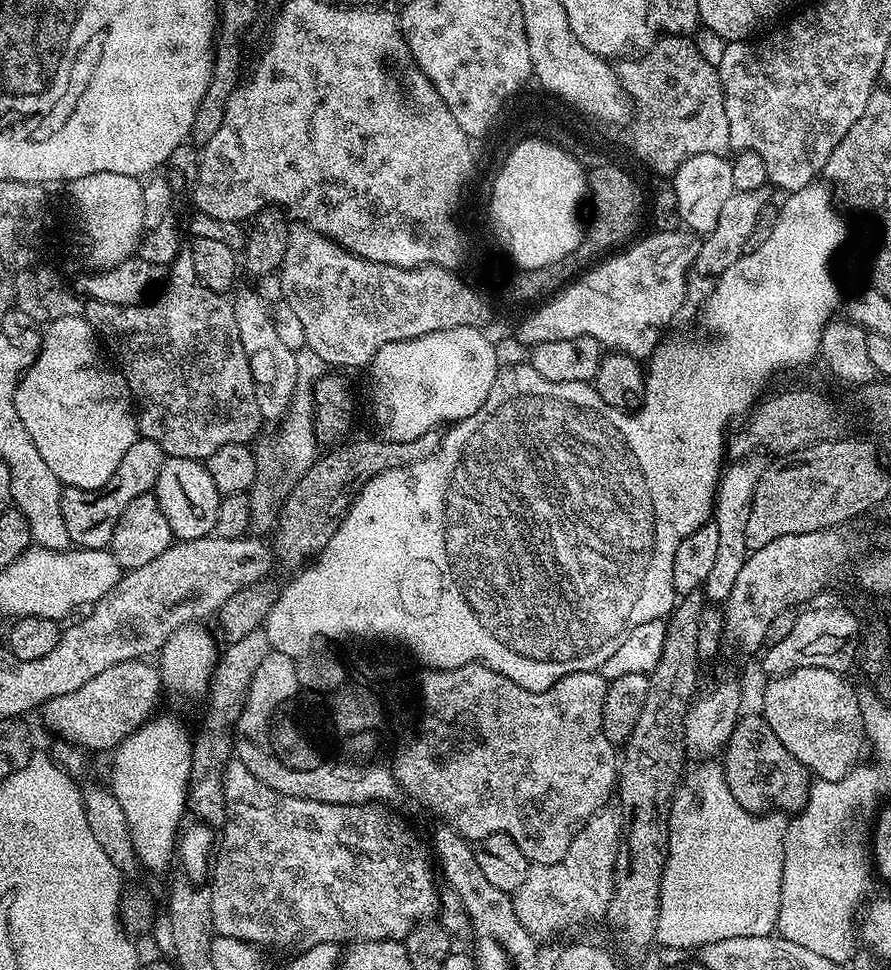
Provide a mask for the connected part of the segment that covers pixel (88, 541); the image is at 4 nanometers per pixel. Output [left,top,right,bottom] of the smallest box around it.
[62,438,165,549]

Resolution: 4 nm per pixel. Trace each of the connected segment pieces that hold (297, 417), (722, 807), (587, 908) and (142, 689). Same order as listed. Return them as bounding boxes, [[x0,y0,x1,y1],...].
[[249,386,318,529],[656,762,790,948],[512,806,622,938],[42,658,162,753]]

